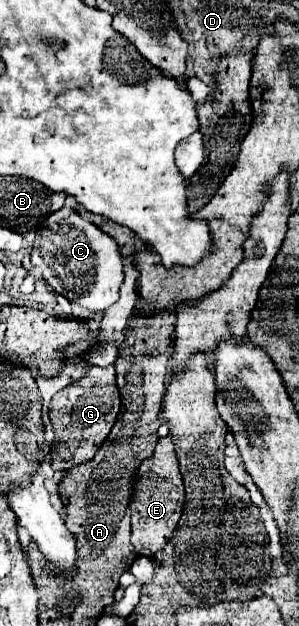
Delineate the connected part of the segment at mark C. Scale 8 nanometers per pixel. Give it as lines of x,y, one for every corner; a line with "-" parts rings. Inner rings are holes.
71,208
57,210
39,226
31,250
31,262
35,268
41,268
43,278
57,294
71,298
69,302
79,302
93,312
105,312
119,300
123,260
117,242

